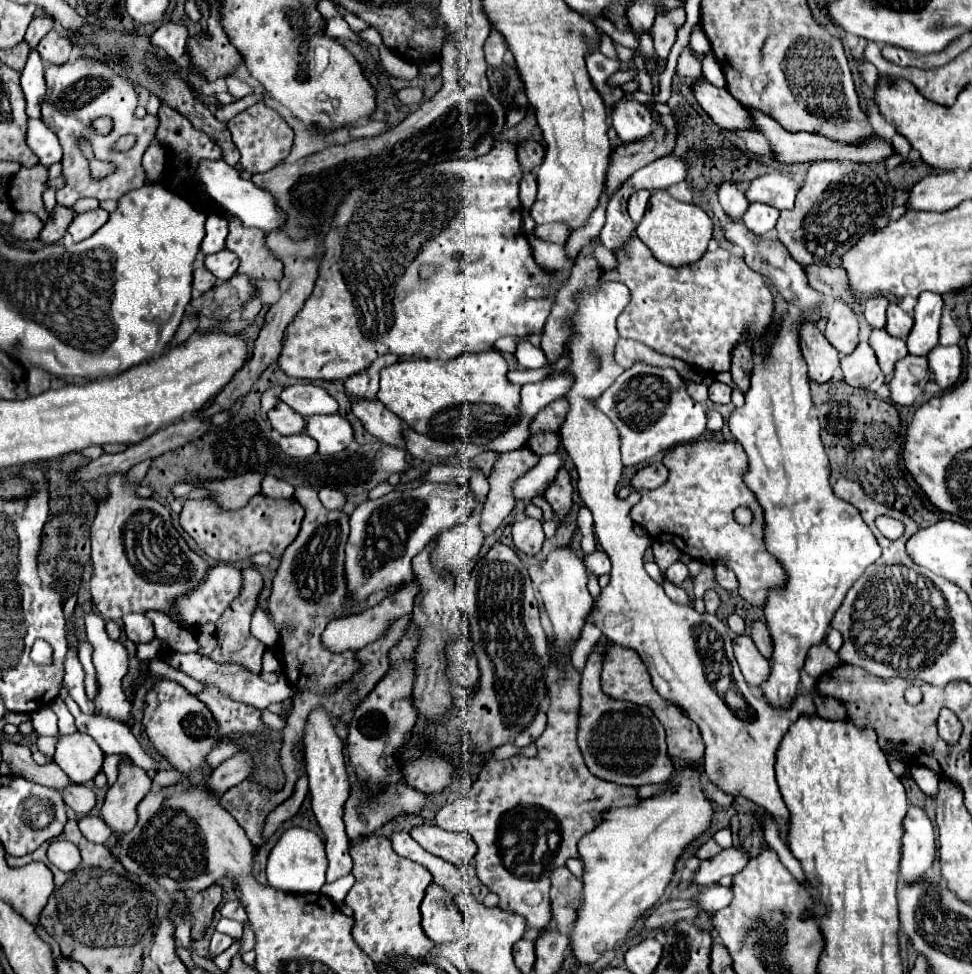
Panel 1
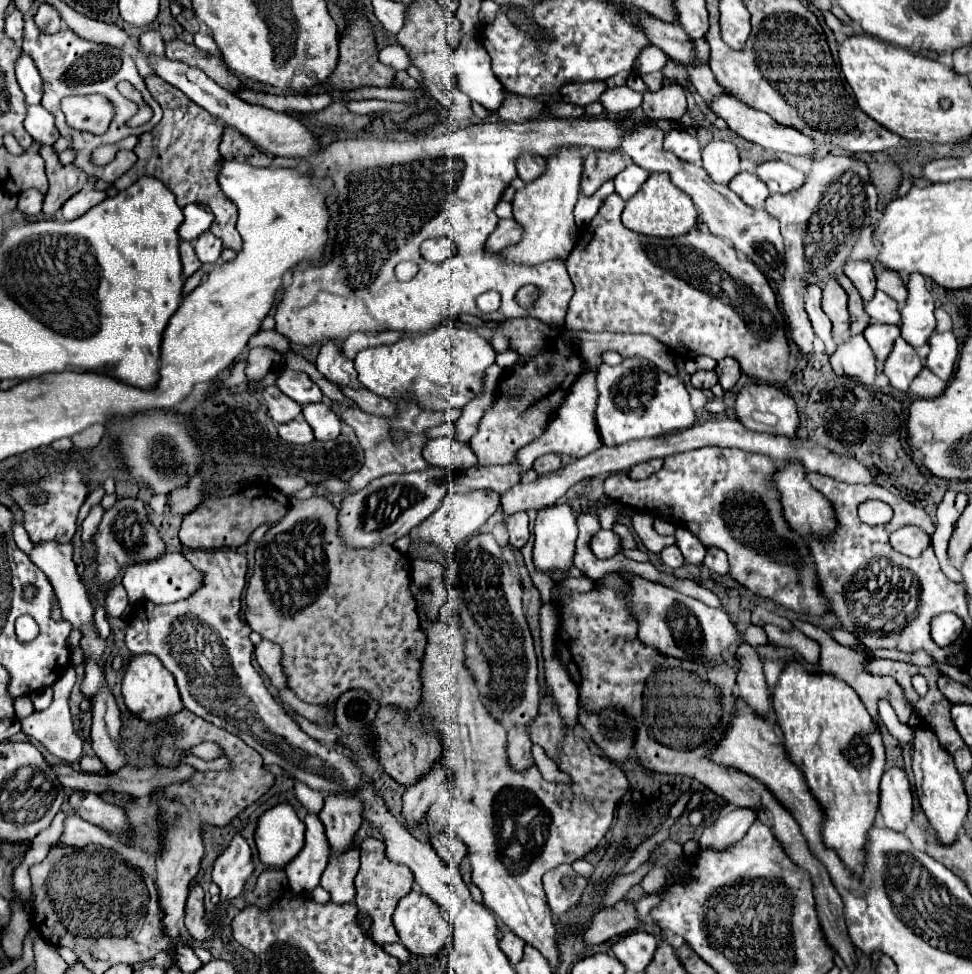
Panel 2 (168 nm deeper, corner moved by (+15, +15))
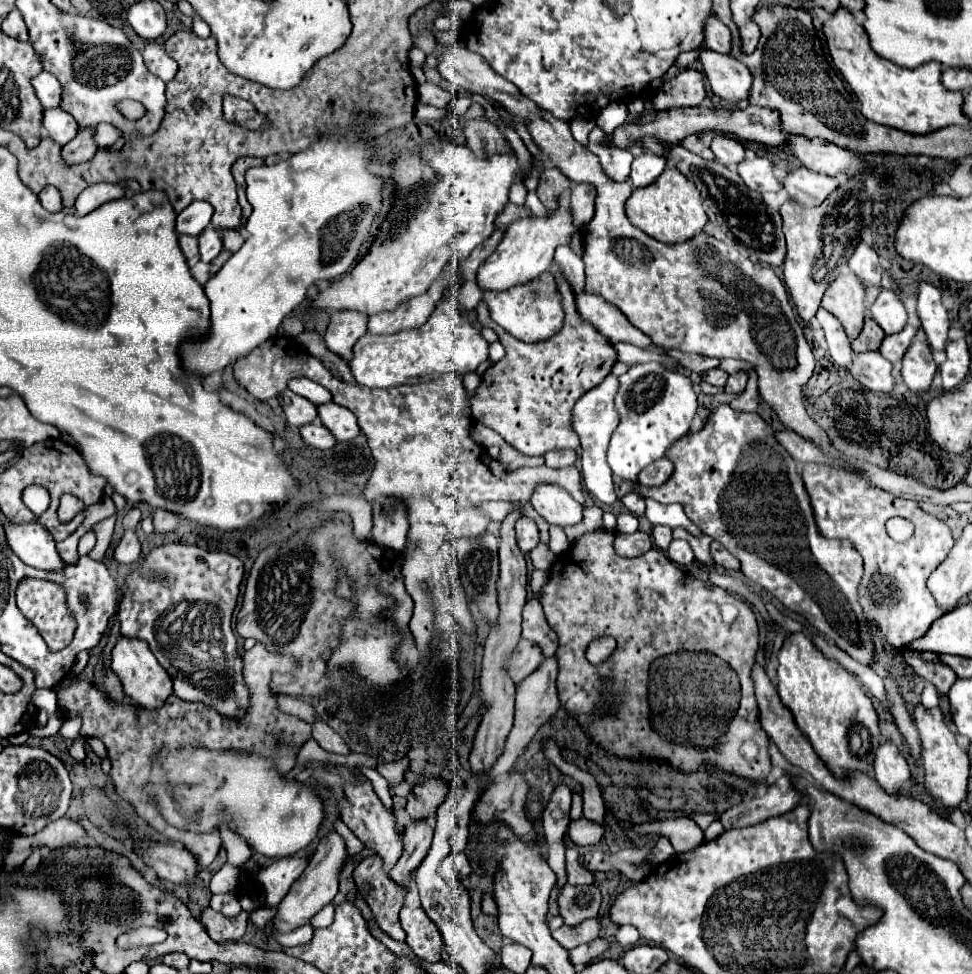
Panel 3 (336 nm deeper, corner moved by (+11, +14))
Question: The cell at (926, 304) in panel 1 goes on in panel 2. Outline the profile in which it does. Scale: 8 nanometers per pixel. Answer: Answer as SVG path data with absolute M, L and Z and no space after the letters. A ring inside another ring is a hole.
M911 274L907 290L909 298L901 310L901 336L917 348L925 346L929 342L929 336L935 332L935 298L927 290L925 278L921 274Z

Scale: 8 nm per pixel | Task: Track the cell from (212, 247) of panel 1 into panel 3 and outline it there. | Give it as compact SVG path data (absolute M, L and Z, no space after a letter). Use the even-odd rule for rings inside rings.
M193 201L177 215L177 233L199 237L211 223L213 205L207 201Z

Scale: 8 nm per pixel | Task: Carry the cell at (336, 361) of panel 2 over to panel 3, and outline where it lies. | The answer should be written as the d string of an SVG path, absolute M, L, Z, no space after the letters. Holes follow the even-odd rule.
M353 311L333 313L323 339L329 351L337 353L339 357L345 357L345 361L349 363L353 357L353 345L357 343L359 337L365 335L365 329L367 329L365 315Z

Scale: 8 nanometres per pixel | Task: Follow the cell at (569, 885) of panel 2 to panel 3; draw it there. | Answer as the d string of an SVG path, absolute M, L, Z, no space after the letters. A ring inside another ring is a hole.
M563 885L557 889L559 915L567 925L577 925L599 915L601 891L595 885Z

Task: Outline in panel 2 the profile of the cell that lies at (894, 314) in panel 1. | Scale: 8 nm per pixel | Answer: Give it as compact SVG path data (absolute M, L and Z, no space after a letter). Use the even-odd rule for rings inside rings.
M877 290L875 298L865 304L865 310L873 322L879 322L879 324L899 324L901 322L897 302L881 290Z

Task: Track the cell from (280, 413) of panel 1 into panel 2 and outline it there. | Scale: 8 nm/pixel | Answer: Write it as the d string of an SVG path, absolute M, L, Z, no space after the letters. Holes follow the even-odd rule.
M277 386L263 388L263 398L269 408L269 416L279 424L291 422L297 416L301 416L301 412L303 412L303 406L297 404L295 400L291 400L289 396L285 396Z

